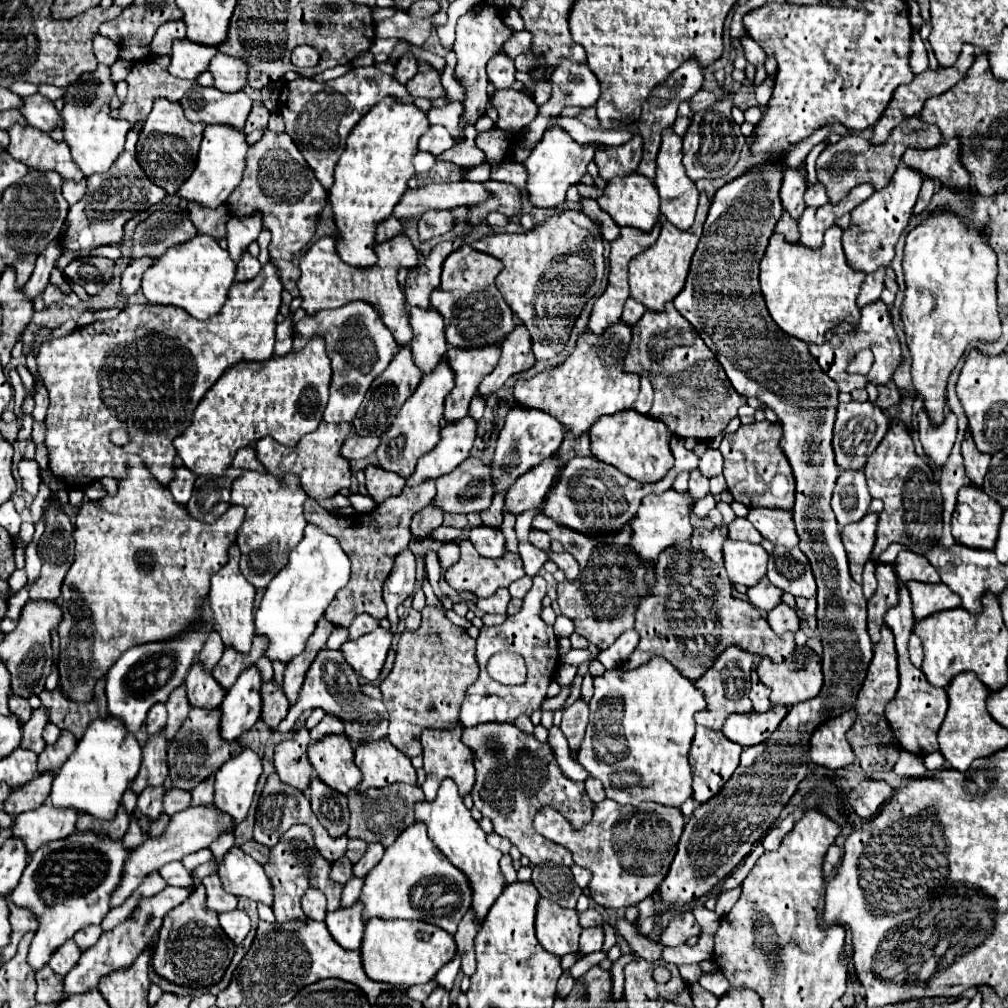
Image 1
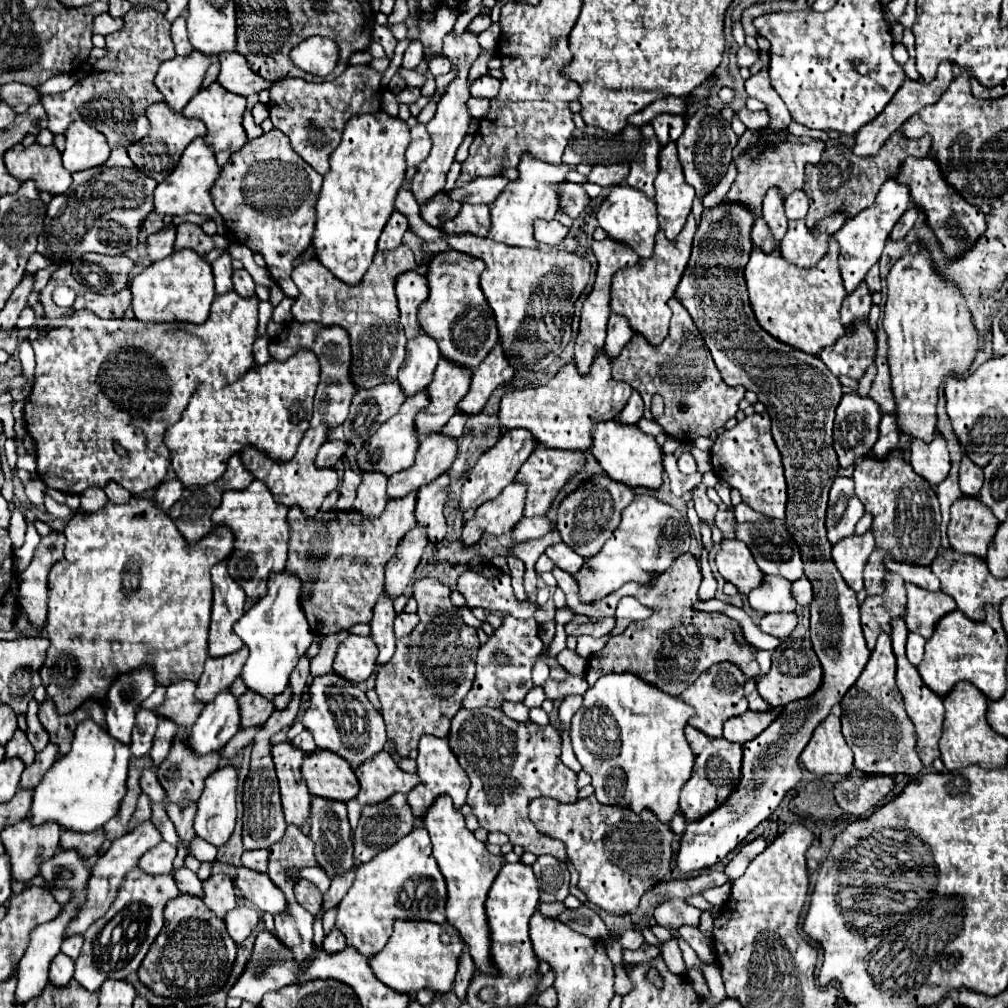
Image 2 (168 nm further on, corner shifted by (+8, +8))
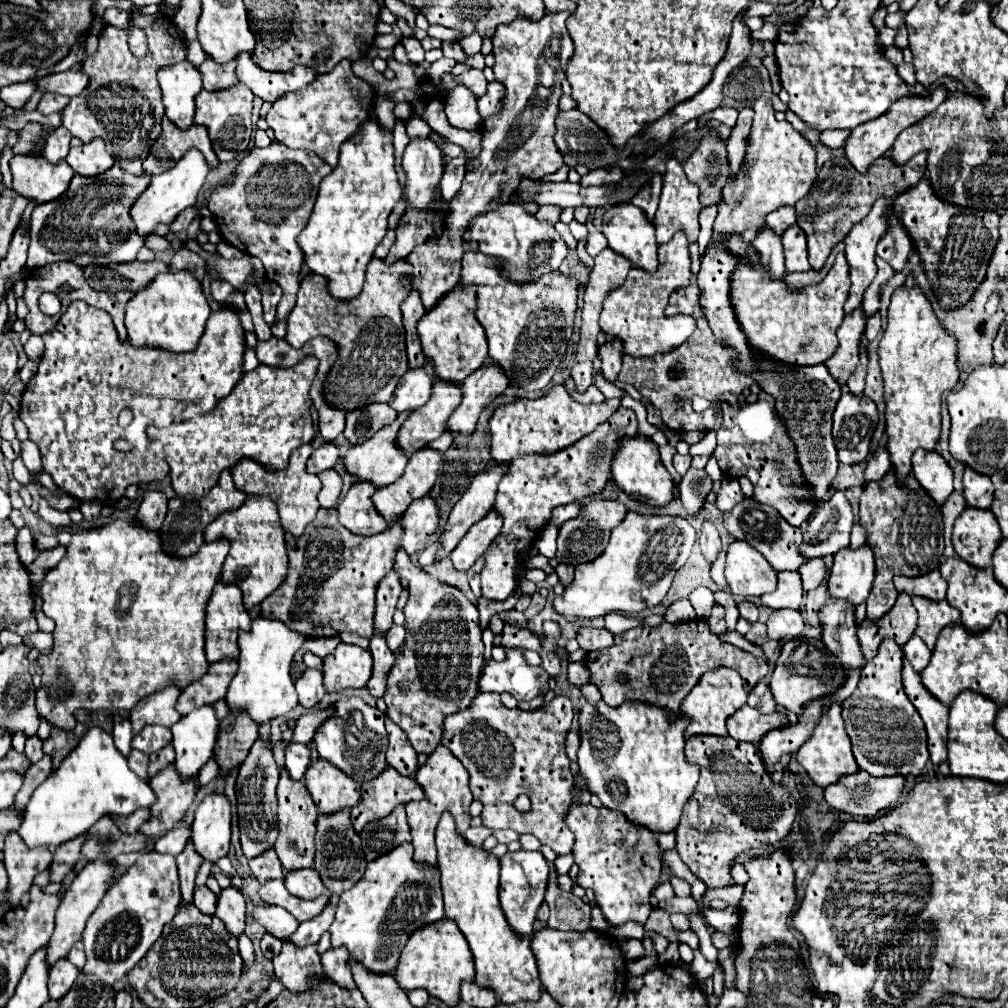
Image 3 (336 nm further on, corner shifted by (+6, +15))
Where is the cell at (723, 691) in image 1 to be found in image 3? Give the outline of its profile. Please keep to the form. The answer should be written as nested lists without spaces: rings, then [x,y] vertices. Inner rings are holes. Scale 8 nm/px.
[[[717,668],[713,672],[707,672],[697,682],[697,686],[685,696],[685,700],[681,702],[681,716],[685,716],[689,720],[687,730],[685,730],[685,738],[689,738],[689,736],[701,736],[701,734],[727,736],[725,720],[737,708],[741,708],[741,704],[745,704],[745,702],[747,702],[747,692],[743,688],[741,676],[737,672],[733,672],[731,668]]]

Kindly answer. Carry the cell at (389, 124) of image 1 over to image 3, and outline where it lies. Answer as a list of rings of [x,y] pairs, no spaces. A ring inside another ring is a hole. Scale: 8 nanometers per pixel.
[[[367,120],[363,128],[341,146],[339,164],[321,180],[313,214],[303,232],[297,236],[297,244],[305,252],[305,264],[309,266],[309,272],[327,278],[327,290],[335,300],[353,300],[359,296],[365,282],[367,264],[373,258],[377,244],[381,244],[387,234],[387,220],[399,198],[401,184],[395,172],[393,132],[383,130],[377,120]]]

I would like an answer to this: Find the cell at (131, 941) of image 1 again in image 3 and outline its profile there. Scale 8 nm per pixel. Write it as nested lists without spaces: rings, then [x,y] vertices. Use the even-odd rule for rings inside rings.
[[[155,850],[143,852],[139,860],[117,878],[107,890],[101,904],[95,908],[83,930],[83,944],[87,952],[87,964],[83,972],[95,974],[105,984],[113,984],[123,978],[157,942],[165,924],[173,920],[181,904],[179,876],[175,858],[159,854]],[[113,940],[113,956],[111,956]]]

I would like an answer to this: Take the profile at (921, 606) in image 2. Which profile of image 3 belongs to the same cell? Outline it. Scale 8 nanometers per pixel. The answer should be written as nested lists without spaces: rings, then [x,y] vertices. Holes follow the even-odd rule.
[[[917,596],[913,598],[913,606],[919,612],[919,624],[915,634],[927,644],[929,650],[935,648],[937,636],[943,628],[959,624],[959,612],[945,600],[931,602],[931,600],[921,600],[921,596]]]

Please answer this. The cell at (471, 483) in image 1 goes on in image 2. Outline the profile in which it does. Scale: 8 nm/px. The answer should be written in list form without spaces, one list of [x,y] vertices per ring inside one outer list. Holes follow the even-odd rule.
[[[443,473],[435,483],[427,483],[417,491],[417,507],[415,517],[417,523],[427,527],[427,535],[431,541],[443,541],[447,535],[447,525],[443,517],[443,503],[449,495],[449,475]]]

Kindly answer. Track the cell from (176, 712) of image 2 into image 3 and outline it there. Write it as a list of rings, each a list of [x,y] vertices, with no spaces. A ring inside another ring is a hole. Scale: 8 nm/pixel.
[[[165,688],[141,700],[141,704],[137,704],[127,716],[133,728],[133,736],[141,732],[141,728],[147,724],[161,724],[171,728],[181,718],[179,712],[175,710],[175,702],[179,694],[181,694],[179,688]]]

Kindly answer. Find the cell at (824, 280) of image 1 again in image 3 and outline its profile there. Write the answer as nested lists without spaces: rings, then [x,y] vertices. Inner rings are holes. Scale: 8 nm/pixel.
[[[837,254],[837,260],[825,280],[817,286],[807,286],[801,292],[789,292],[783,280],[769,280],[761,264],[749,266],[745,260],[731,272],[731,306],[735,318],[745,332],[749,348],[759,354],[757,358],[769,358],[787,366],[815,366],[823,364],[837,350],[837,328],[843,320],[843,304],[849,296],[849,266],[845,254]]]

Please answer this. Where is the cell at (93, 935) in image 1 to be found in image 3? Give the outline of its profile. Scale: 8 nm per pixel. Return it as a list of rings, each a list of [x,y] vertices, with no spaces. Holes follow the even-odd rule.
[[[77,942],[77,944],[71,948],[71,952],[69,952],[67,958],[69,958],[71,964],[75,964],[79,970],[83,970],[83,966],[85,966],[85,950],[83,950],[83,944]]]

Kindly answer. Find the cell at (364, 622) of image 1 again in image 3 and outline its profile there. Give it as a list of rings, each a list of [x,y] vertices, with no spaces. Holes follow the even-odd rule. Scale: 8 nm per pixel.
[[[307,670],[305,676],[301,676],[295,682],[295,688],[299,694],[299,704],[303,708],[313,708],[325,696],[325,688],[321,684],[321,672],[319,670]]]

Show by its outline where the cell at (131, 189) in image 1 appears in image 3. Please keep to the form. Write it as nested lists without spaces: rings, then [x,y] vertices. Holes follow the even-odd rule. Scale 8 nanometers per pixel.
[[[113,166],[105,176],[89,180],[73,176],[69,190],[61,200],[35,206],[31,214],[31,244],[27,268],[41,268],[51,262],[69,260],[77,266],[109,266],[133,262],[143,246],[141,236],[133,232],[133,220],[129,220],[129,204],[147,188],[151,176],[139,176],[139,192],[127,192],[123,184],[123,170]]]

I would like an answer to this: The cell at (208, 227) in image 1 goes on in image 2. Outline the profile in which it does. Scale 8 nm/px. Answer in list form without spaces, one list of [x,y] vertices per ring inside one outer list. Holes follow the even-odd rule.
[[[181,223],[177,227],[177,239],[175,239],[175,245],[179,249],[183,247],[191,247],[195,249],[197,253],[201,255],[207,255],[213,248],[229,247],[229,240],[225,236],[221,235],[207,235],[199,225],[195,223]]]

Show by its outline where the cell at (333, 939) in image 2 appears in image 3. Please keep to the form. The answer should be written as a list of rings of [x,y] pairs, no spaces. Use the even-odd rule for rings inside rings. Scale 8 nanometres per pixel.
[[[329,948],[323,956],[321,956],[323,968],[329,974],[329,978],[347,990],[357,988],[351,976],[351,968],[349,968],[349,952],[345,952],[345,948]]]

